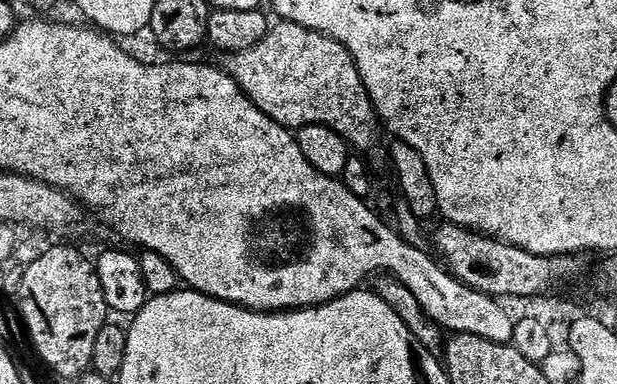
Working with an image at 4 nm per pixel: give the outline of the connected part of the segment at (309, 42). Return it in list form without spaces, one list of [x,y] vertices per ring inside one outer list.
[[[277,20],[255,48],[224,55],[223,69],[259,112],[289,130],[296,132],[311,124],[326,126],[331,132],[339,132],[354,151],[365,156],[381,142],[381,119],[351,52],[339,40],[303,28],[303,24]]]

